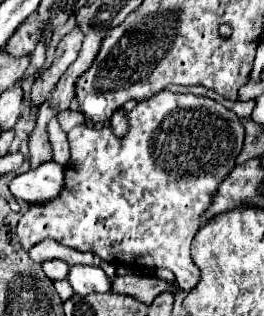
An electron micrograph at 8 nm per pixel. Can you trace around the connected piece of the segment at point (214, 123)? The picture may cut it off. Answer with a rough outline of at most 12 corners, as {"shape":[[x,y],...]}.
{"shape":[[160,92],[130,132],[76,126],[62,192],[22,214],[116,266],[174,272],[232,172],[232,110]]}

